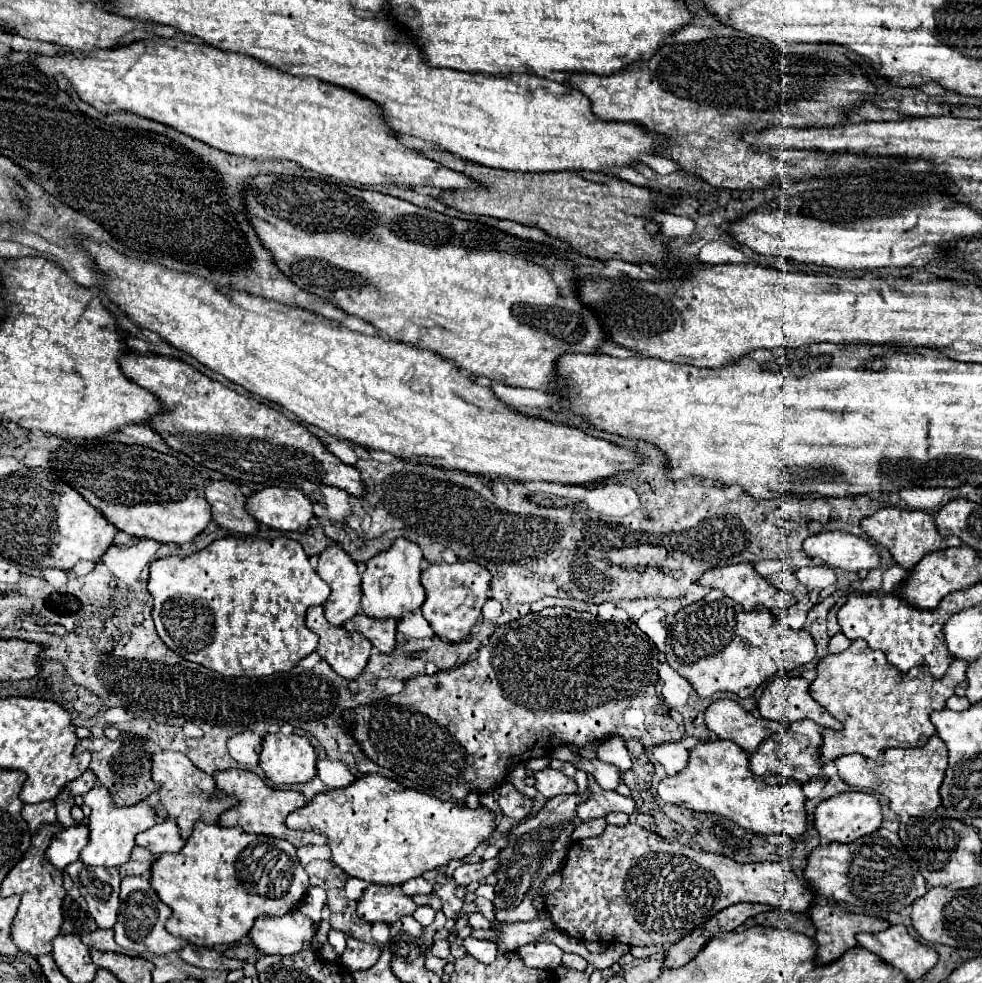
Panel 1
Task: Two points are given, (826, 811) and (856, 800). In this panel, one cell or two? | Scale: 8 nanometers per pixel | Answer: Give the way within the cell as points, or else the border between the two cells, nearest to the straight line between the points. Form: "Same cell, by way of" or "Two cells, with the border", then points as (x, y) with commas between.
Same cell, by way of (852, 808)

